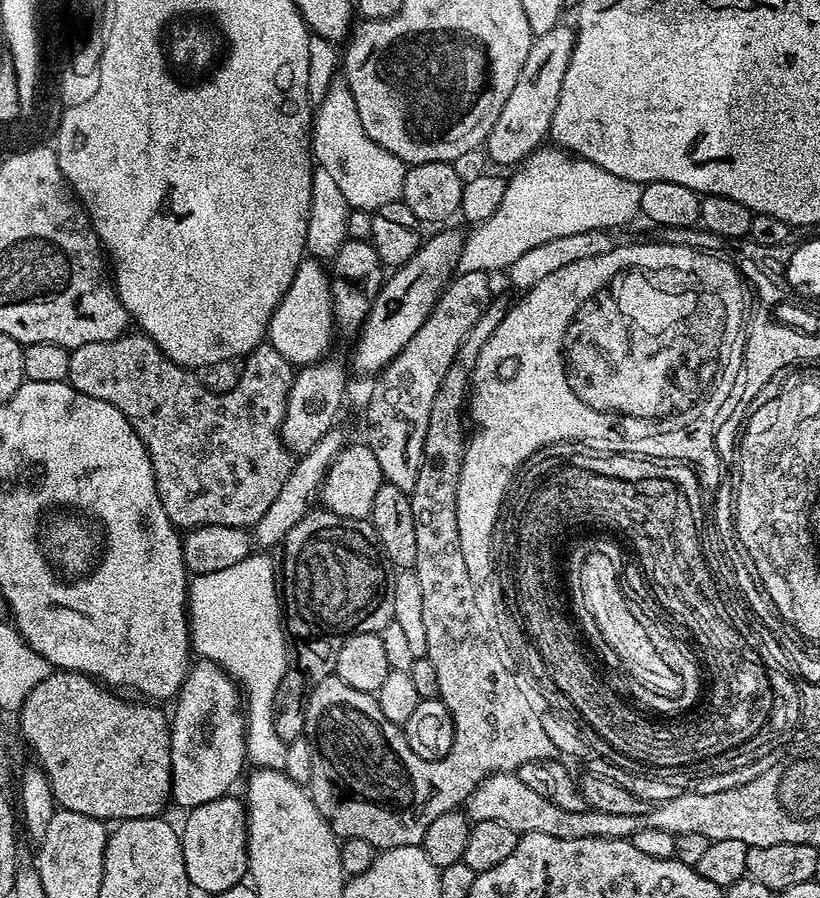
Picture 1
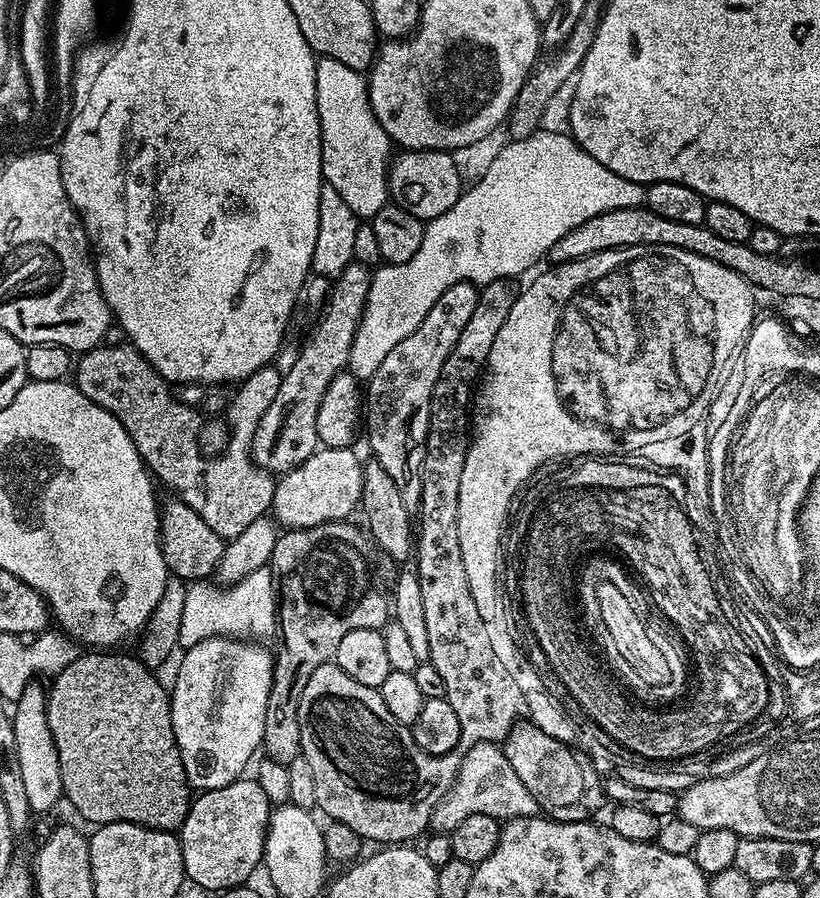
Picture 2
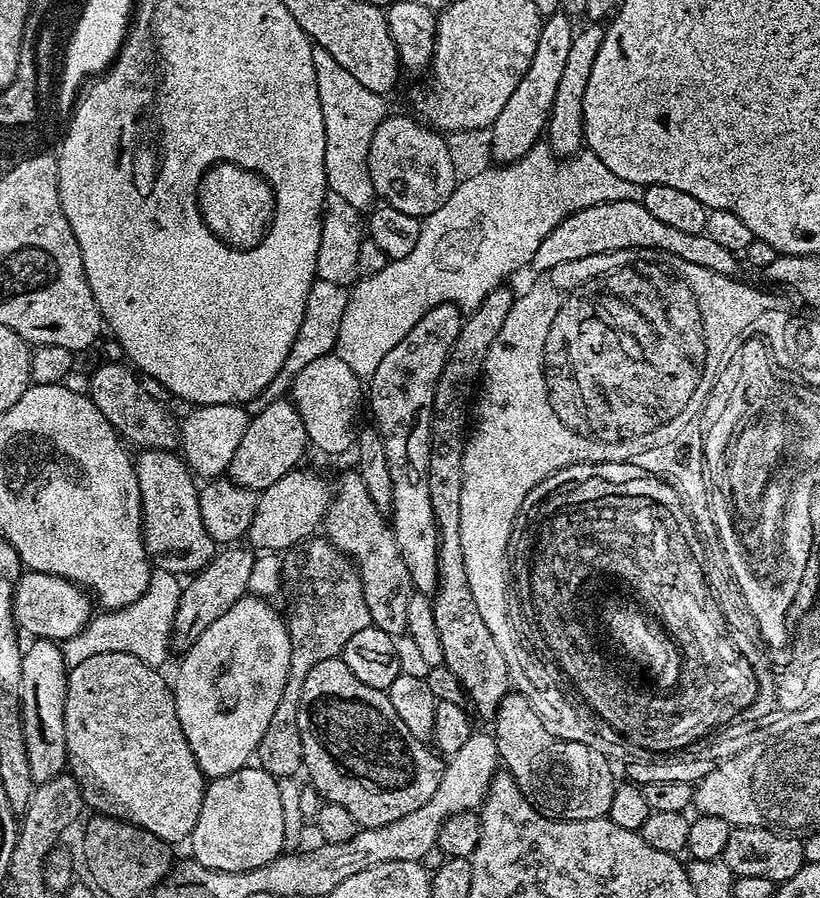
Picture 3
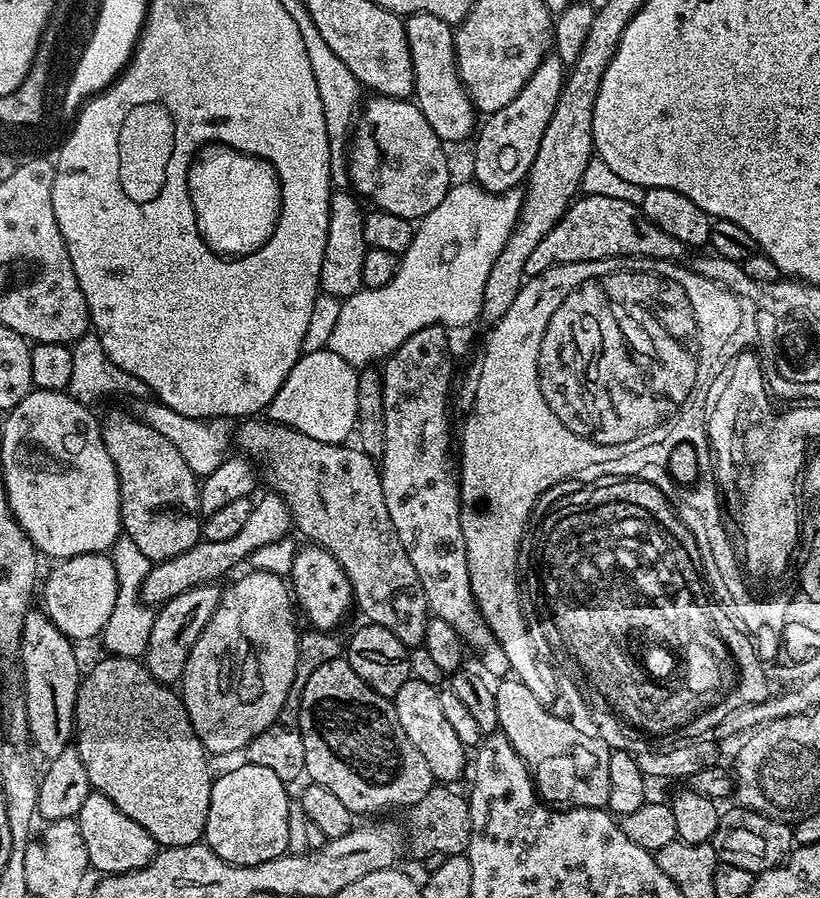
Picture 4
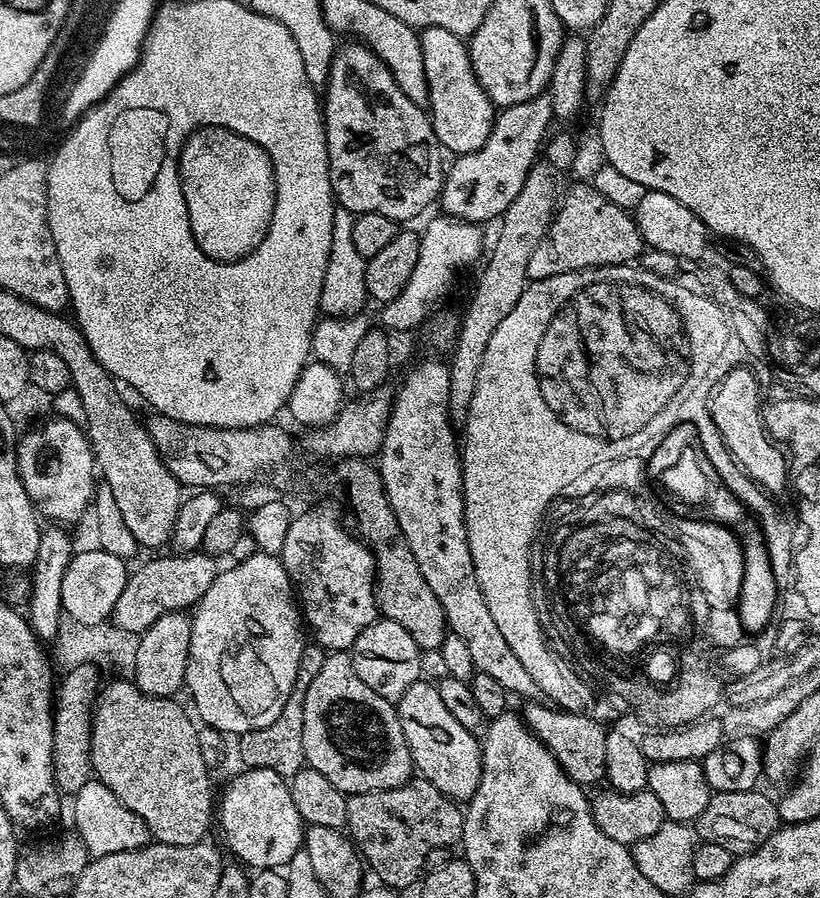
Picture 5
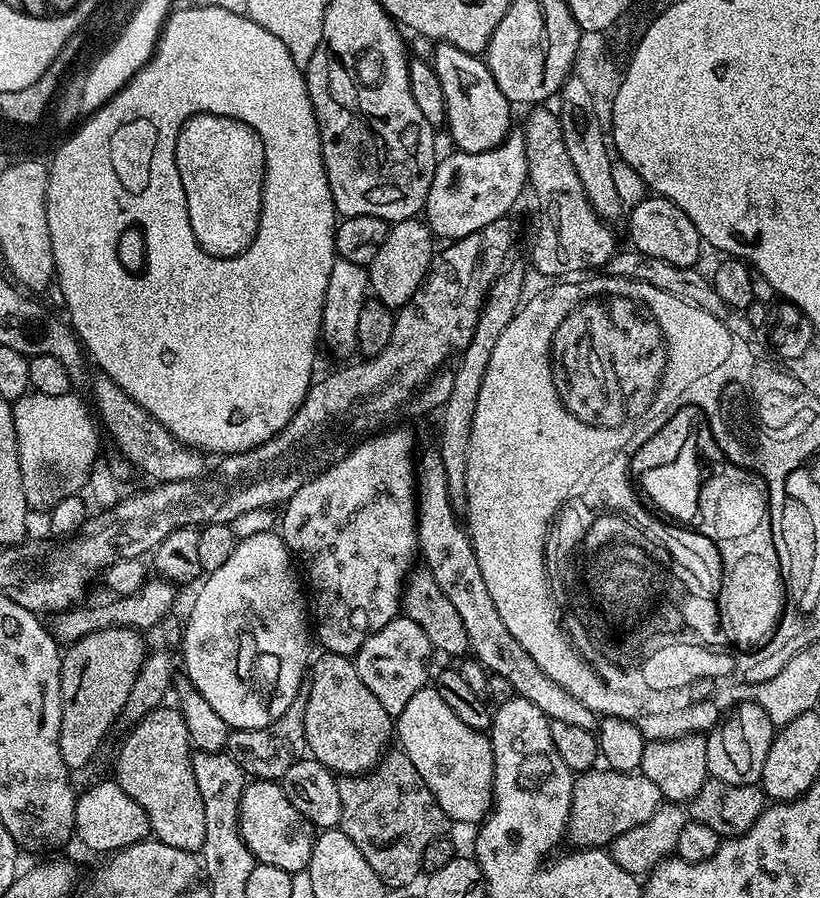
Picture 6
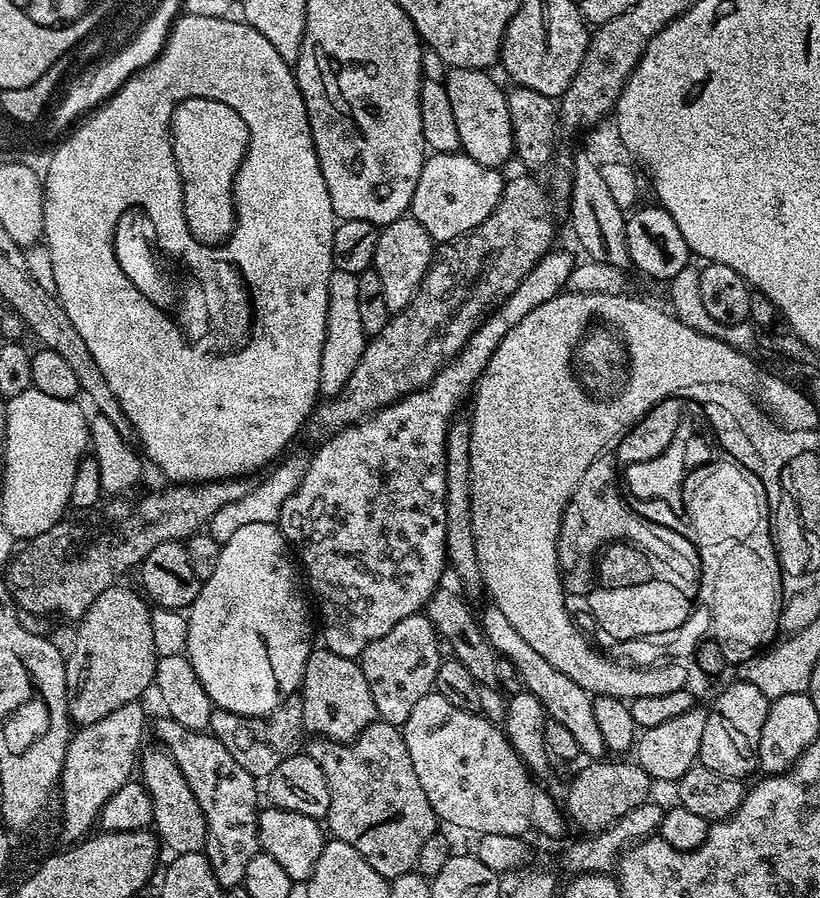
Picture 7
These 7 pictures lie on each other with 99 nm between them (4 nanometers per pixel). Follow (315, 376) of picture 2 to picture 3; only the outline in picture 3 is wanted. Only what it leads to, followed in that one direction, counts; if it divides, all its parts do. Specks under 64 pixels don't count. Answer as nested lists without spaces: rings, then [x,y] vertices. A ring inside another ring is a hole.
[[[288,398],[276,400],[251,417],[249,425],[246,426],[246,434],[243,435],[234,458],[230,460],[226,471],[227,479],[259,494],[265,488],[274,486],[278,478],[293,471],[299,465],[296,463],[303,458],[304,451],[309,448],[306,427],[292,400]]]

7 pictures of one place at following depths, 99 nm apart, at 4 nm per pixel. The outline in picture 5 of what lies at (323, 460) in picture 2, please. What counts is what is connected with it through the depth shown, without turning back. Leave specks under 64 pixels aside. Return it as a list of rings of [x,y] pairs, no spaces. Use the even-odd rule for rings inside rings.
[[[203,550],[171,554],[172,556],[160,555],[164,554],[153,555],[156,557],[153,560],[146,561],[141,568],[133,567],[131,569],[126,587],[122,589],[118,602],[114,602],[114,610],[110,620],[111,623],[118,625],[122,630],[136,633],[145,632],[150,626],[154,626],[154,622],[158,622],[158,618],[162,618],[162,614],[195,609],[196,603],[202,598],[202,594],[206,594],[206,590],[210,590],[210,582],[214,582],[218,571],[217,557],[209,556]]]

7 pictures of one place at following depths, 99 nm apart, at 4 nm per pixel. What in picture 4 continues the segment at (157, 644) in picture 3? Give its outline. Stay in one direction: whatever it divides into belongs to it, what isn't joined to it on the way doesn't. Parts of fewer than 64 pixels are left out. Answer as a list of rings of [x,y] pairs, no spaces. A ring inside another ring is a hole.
[[[121,536],[116,540],[110,550],[110,555],[118,578],[119,592],[116,595],[114,608],[107,620],[104,631],[101,632],[100,638],[103,647],[105,649],[107,647],[106,650],[111,655],[137,659],[144,654],[148,645],[150,629],[155,616],[155,611],[149,605],[141,602],[142,597],[140,595],[141,587],[144,585],[146,575],[152,569],[153,561],[146,558],[142,554],[142,550],[135,546],[133,540],[125,536]]]

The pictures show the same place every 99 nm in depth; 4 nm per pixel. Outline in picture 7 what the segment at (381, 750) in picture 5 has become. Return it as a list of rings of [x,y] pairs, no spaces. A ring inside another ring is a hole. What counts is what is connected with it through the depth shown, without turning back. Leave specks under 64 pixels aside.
[[[323,646],[313,647],[308,655],[298,695],[305,729],[316,738],[347,742],[377,719],[374,694],[370,694],[370,686],[366,686],[366,674],[362,674],[359,663],[351,656],[334,654]]]

